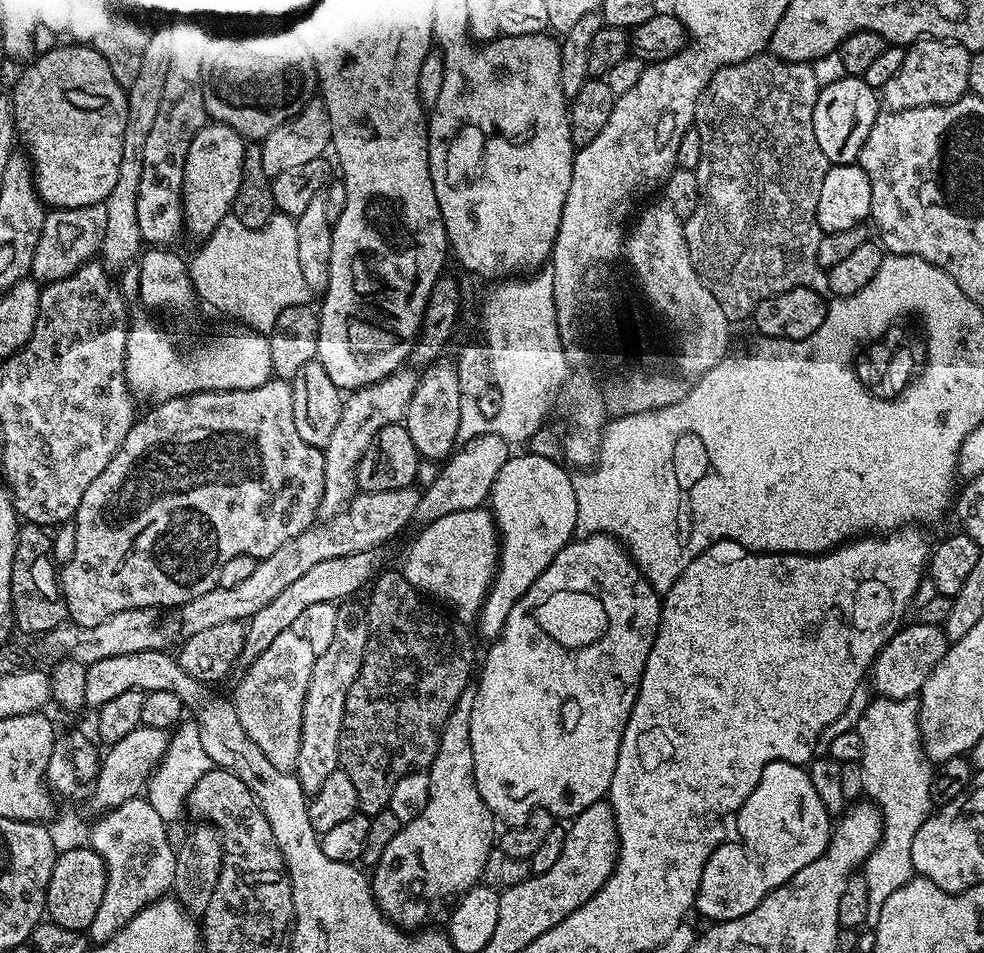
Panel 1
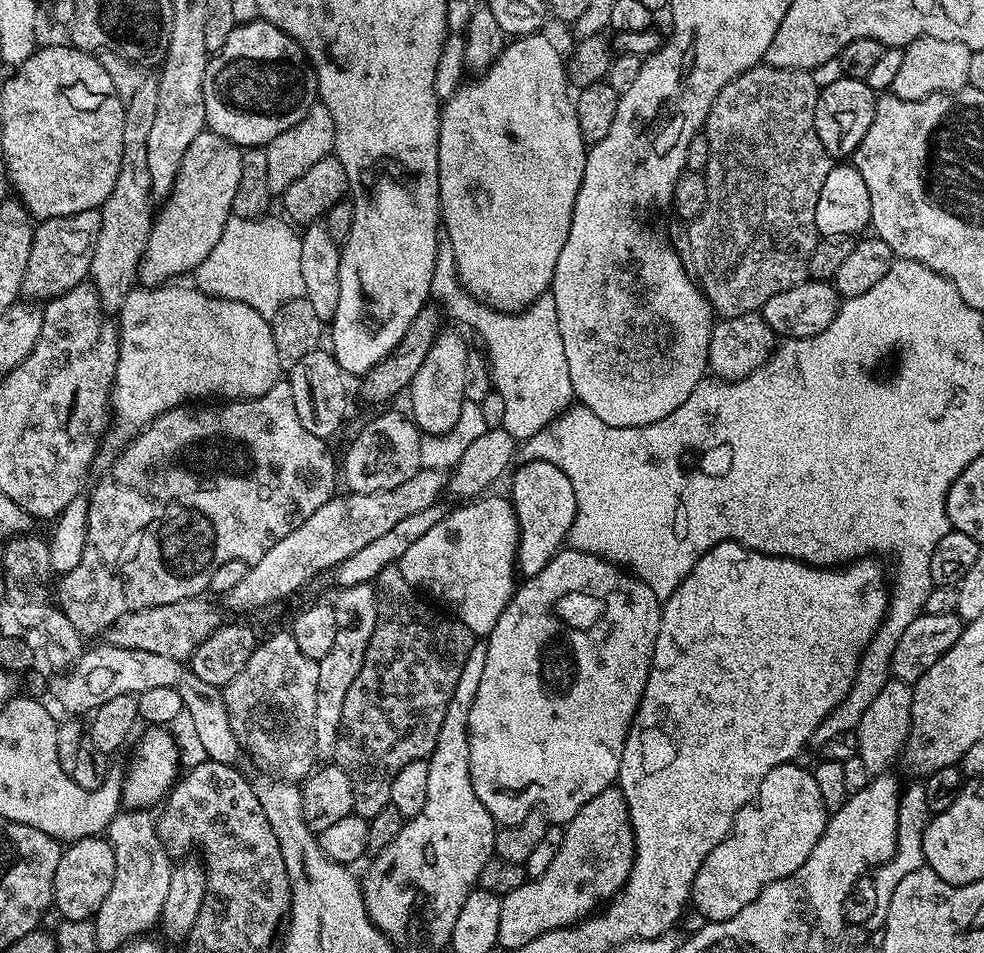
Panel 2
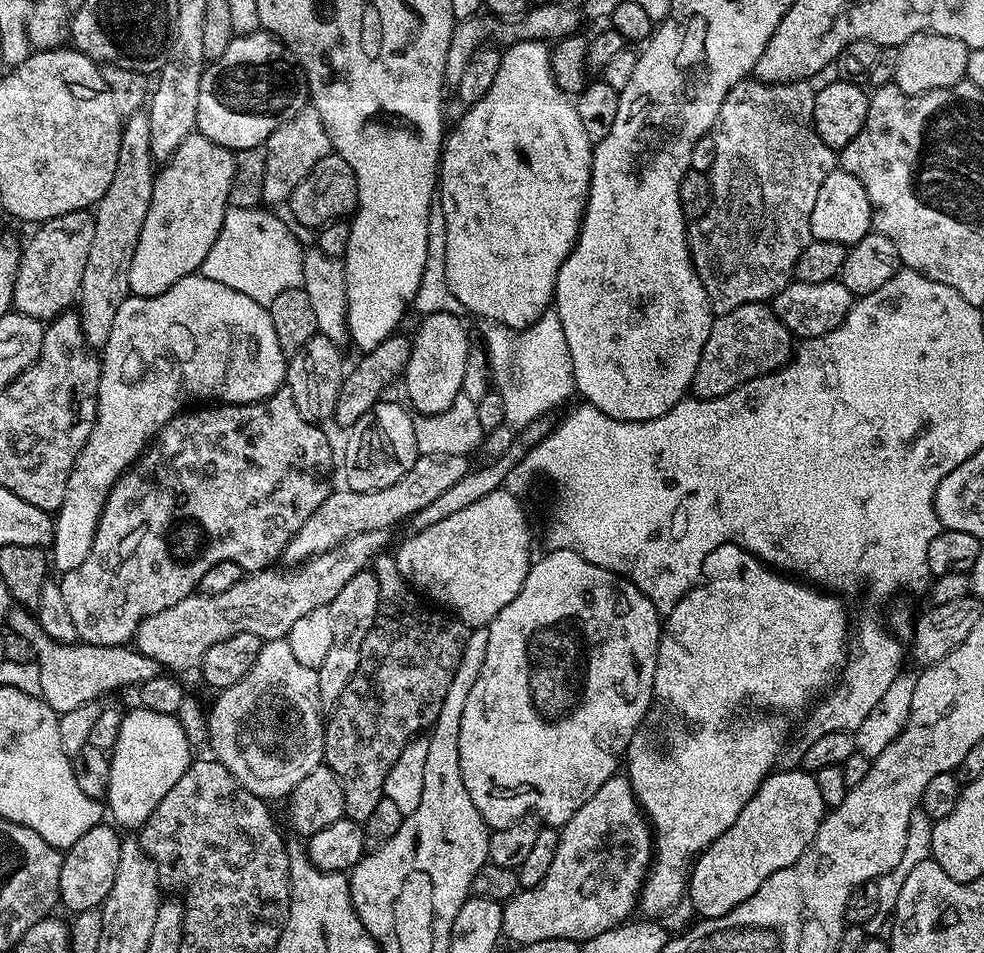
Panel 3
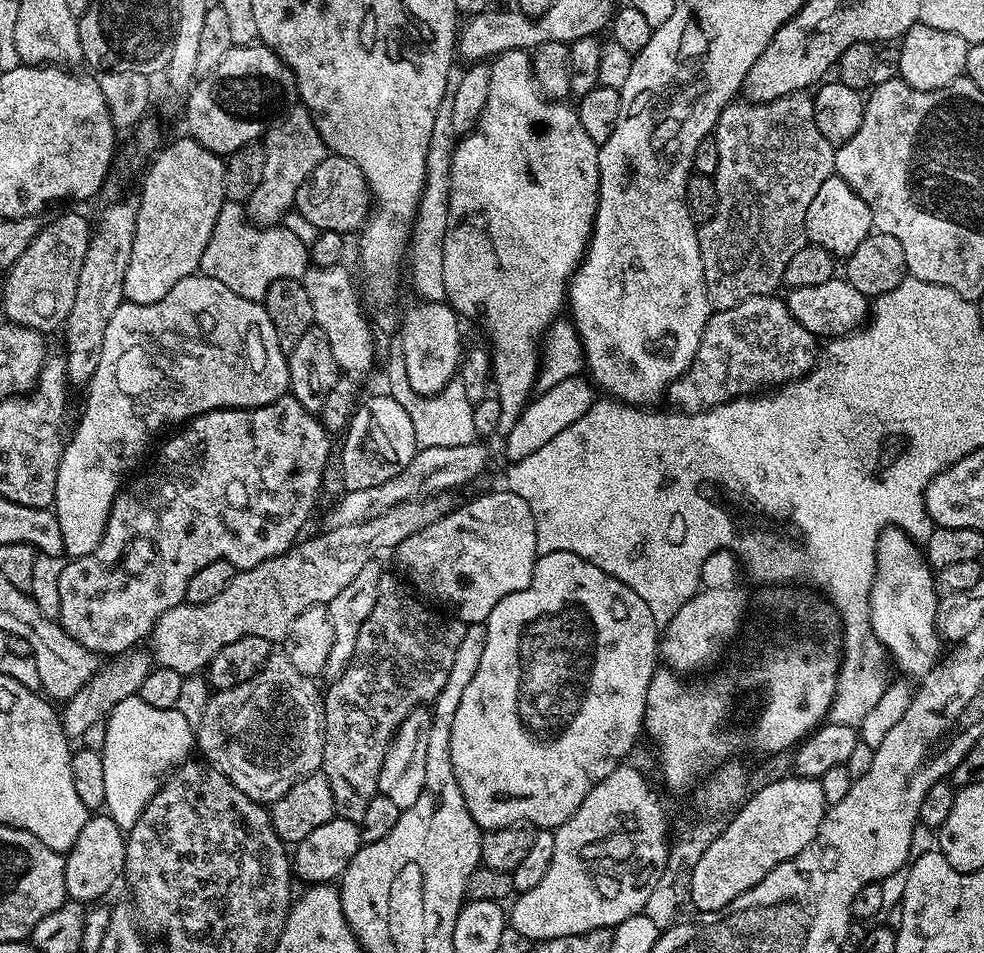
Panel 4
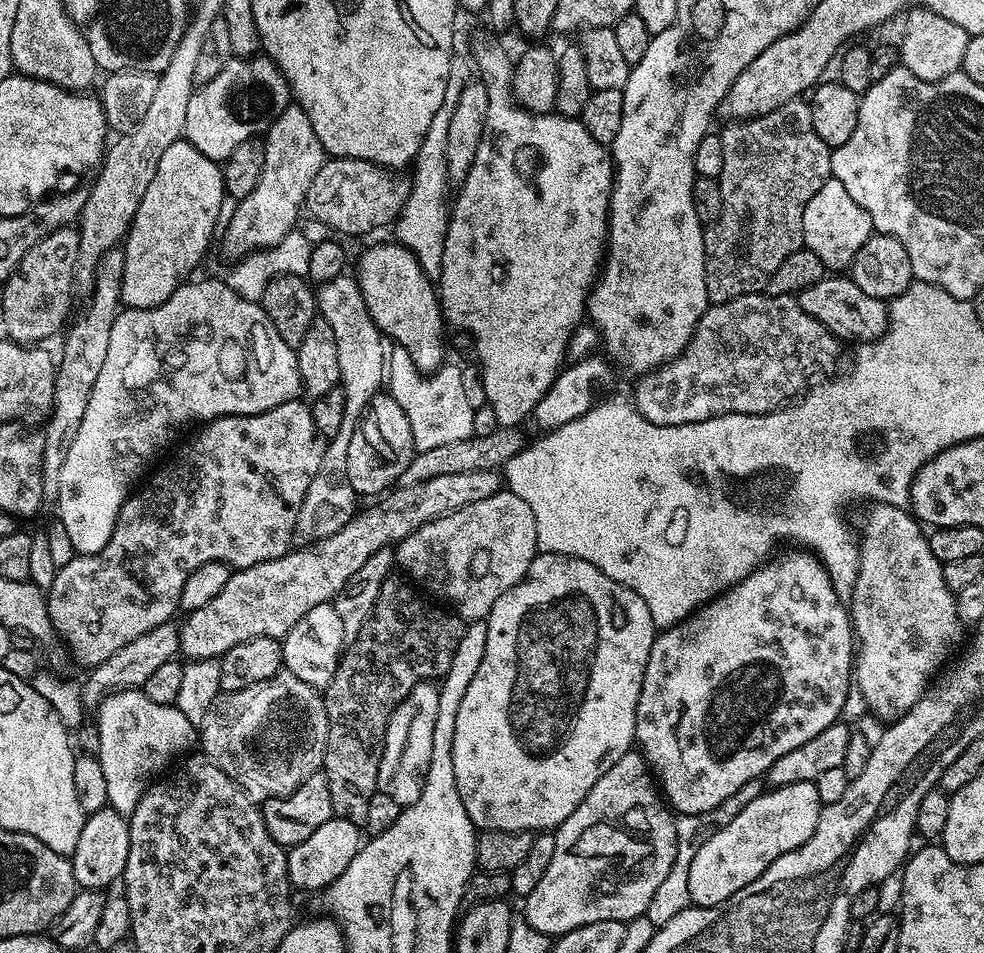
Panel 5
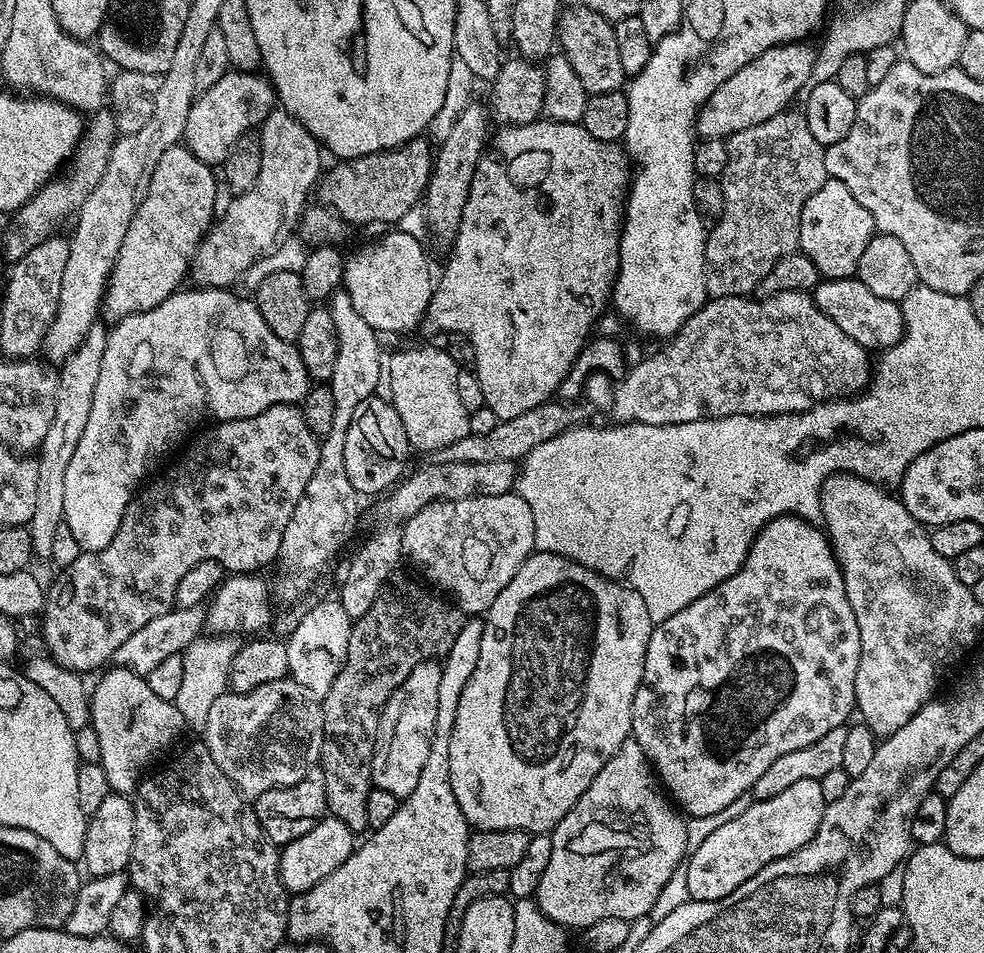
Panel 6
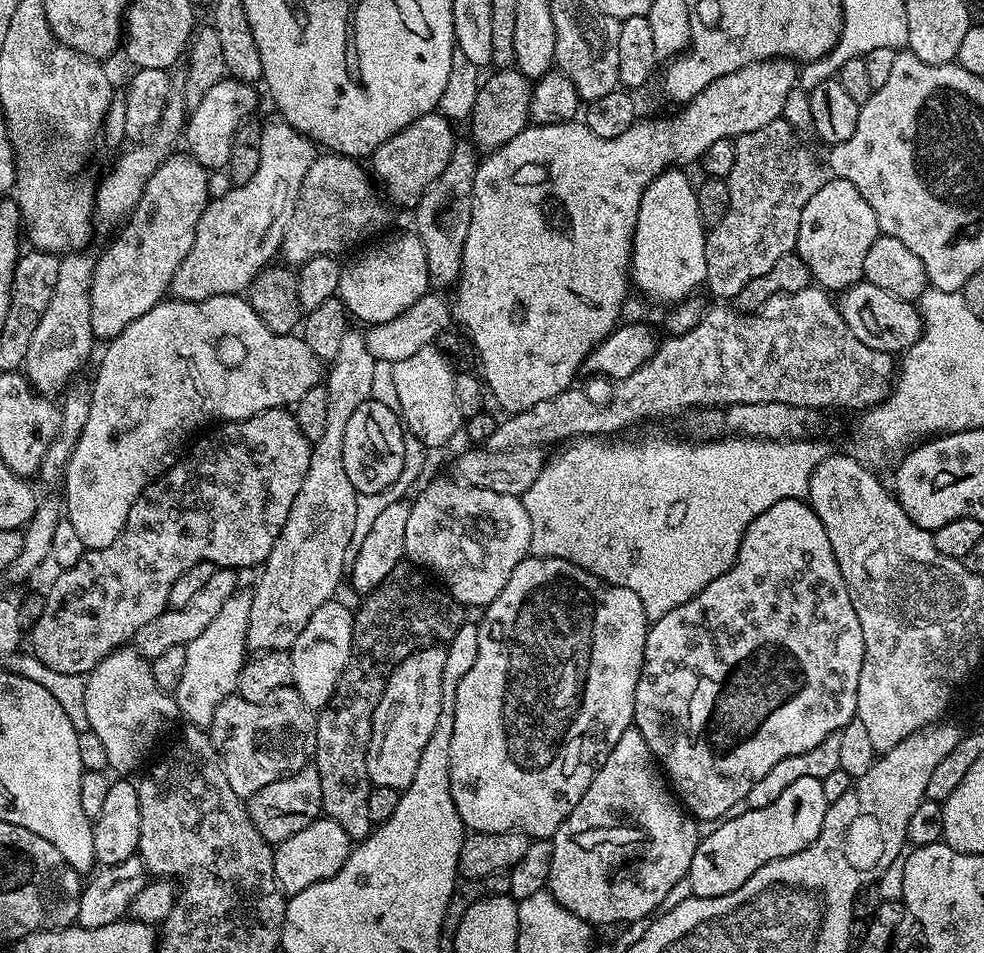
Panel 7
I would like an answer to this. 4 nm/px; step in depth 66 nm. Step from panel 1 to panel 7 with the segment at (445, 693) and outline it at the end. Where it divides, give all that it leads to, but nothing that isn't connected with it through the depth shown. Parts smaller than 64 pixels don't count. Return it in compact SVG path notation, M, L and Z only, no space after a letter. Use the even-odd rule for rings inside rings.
M401 562L398 566L394 566L394 570L390 570L390 574L382 578L377 588L367 593L361 600L364 601L361 602L360 609L357 607L354 612L352 657L342 678L338 678L338 686L330 702L324 708L319 709L316 717L316 754L314 757L318 778L322 778L323 815L329 820L338 822L338 826L342 826L342 830L346 830L346 834L354 842L365 840L374 827L366 803L366 798L370 798L370 790L374 787L366 770L366 754L374 710L386 690L386 682L390 674L414 649L431 648L441 642L452 640L454 634L458 634L458 630L466 622L465 605L459 604L447 590L433 583L417 565L411 562Z

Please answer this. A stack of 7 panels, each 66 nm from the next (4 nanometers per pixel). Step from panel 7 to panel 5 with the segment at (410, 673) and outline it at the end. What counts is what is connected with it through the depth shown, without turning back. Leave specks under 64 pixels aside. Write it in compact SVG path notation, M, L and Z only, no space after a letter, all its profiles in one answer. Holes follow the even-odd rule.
M425 682L414 686L414 690L410 690L402 702L398 702L388 719L382 758L378 762L376 791L394 798L401 809L418 802L418 794L422 794L422 786L430 770L430 754L434 751L434 721L438 719L439 697L440 688L435 683Z

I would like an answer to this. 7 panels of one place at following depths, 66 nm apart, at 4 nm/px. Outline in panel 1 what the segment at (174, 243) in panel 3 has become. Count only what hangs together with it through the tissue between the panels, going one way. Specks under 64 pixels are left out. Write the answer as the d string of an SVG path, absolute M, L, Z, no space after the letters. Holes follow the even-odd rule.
M205 122L194 134L190 150L186 150L186 166L182 182L184 222L187 231L200 238L207 238L226 216L242 182L242 162L246 147L245 137L225 124Z

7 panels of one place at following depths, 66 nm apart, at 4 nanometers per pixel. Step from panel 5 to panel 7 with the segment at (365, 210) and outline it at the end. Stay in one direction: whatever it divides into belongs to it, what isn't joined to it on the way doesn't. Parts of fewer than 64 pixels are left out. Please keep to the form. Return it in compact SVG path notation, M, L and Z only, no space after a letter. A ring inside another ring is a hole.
M439 110L428 112L422 118L410 122L410 126L406 126L386 142L382 142L382 146L378 146L372 153L370 168L375 179L384 183L385 190L398 203L411 205L419 200L430 182L434 182L434 178L438 178L438 174L446 170L446 162L450 160L450 154L458 139L457 133L452 133L452 127L453 121Z

